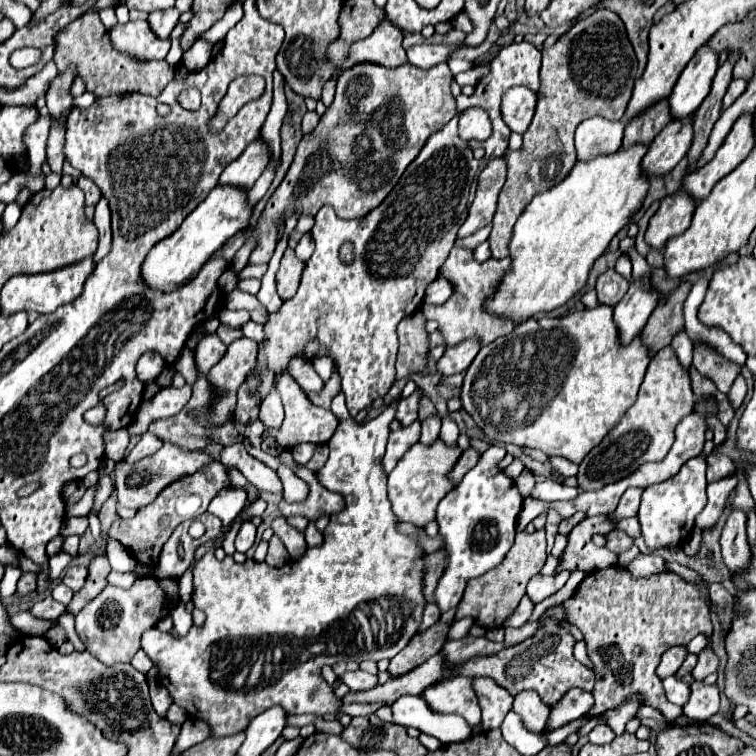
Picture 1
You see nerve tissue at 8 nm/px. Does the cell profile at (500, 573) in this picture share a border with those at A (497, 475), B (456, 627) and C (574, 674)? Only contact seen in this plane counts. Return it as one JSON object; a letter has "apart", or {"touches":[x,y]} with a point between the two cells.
{"A":{"touches":[486,571]},"B":{"touches":[465,617]},"C":"apart"}

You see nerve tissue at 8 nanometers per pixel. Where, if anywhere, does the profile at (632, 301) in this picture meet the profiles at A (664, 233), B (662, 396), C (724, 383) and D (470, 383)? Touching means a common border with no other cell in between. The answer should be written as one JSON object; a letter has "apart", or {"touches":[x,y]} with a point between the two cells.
{"A":"apart","B":"apart","C":"apart","D":{"touches":[617,331]}}

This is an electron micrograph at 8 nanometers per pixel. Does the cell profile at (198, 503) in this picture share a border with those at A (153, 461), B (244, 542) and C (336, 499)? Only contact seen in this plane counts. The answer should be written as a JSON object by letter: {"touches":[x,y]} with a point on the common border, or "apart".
{"A":{"touches":[171,482]},"B":"apart","C":"apart"}

